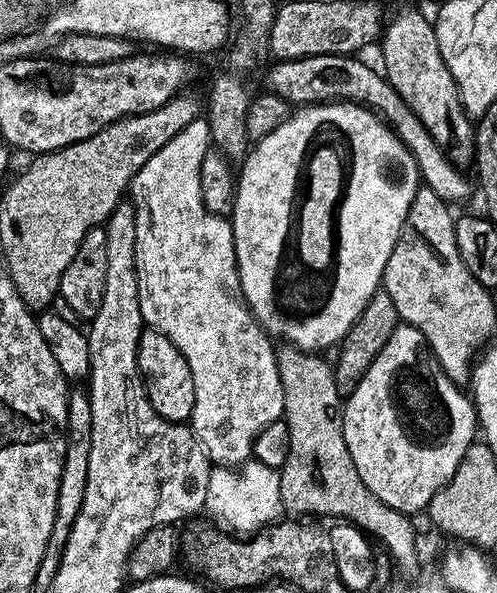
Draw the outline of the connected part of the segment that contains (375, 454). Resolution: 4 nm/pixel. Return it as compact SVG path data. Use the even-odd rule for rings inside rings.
M400 322L360 384L351 396L346 397L341 411L349 458L353 458L357 474L361 474L361 482L365 482L365 486L369 486L369 490L385 502L385 506L408 514L422 512L430 505L433 494L437 494L437 490L453 478L457 462L461 462L465 450L469 450L477 436L472 397L462 396L459 392L462 392L460 385L454 384L445 370L441 370L421 330Z

